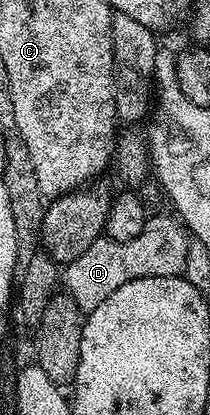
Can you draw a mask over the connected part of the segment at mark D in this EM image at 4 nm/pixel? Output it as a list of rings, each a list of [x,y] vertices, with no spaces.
[[[153,213],[142,232],[134,236],[134,240],[119,242],[107,236],[94,240],[94,244],[90,244],[90,248],[86,248],[78,260],[63,267],[63,289],[82,312],[98,308],[102,300],[106,300],[113,292],[118,292],[122,284],[130,284],[130,280],[175,278],[183,275],[190,235],[171,213],[168,214]]]

